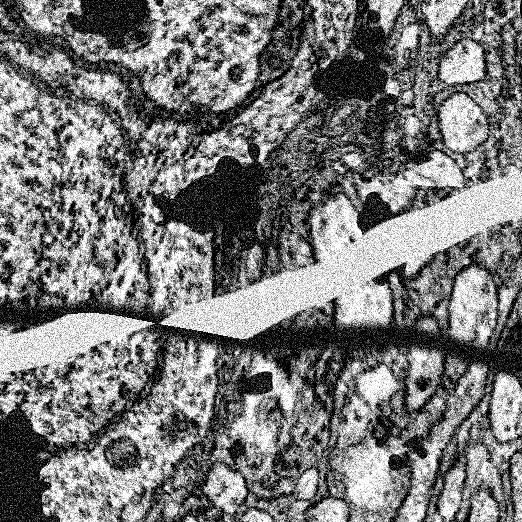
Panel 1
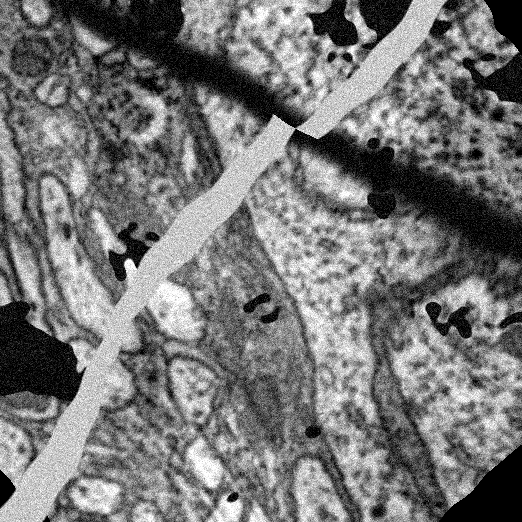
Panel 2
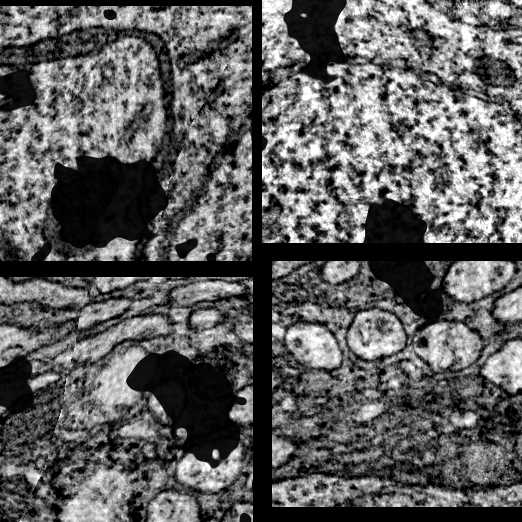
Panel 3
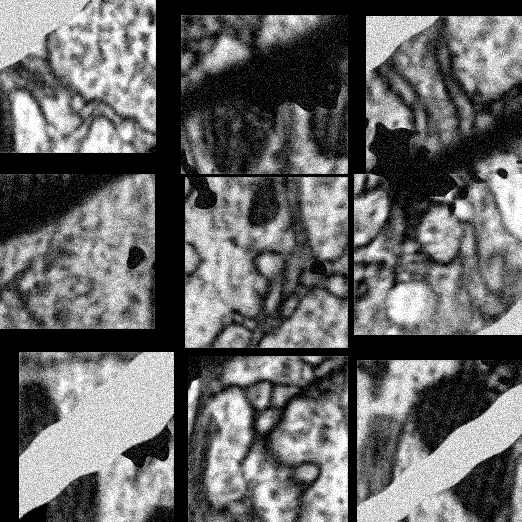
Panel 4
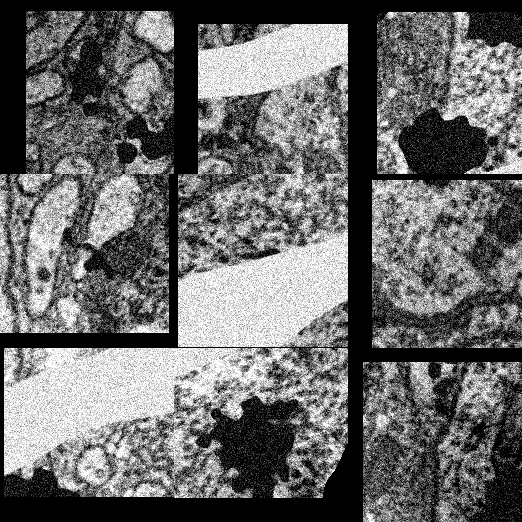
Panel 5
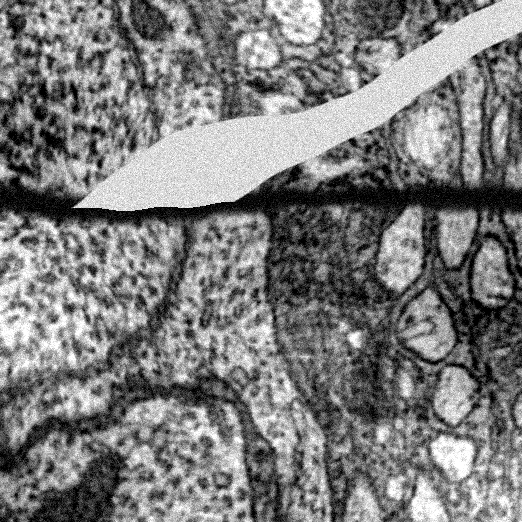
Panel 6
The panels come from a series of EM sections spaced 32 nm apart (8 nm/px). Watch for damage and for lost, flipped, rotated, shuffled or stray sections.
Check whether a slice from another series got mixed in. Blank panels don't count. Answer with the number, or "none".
4

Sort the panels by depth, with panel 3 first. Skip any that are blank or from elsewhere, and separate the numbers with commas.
3, 1, 6, 5, 2

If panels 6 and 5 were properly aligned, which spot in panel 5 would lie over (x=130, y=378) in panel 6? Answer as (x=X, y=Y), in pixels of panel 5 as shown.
(x=444, y=335)

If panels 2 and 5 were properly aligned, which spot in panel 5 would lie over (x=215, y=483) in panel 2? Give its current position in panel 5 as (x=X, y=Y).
(x=150, y=66)

